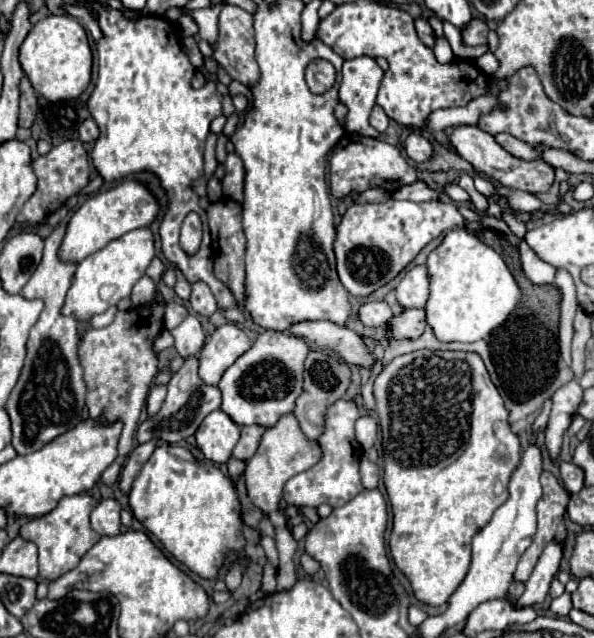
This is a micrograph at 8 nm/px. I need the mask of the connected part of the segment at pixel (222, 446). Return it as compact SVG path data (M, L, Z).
M211 412L195 432L197 446L213 462L227 462L239 442L239 426L223 412Z

